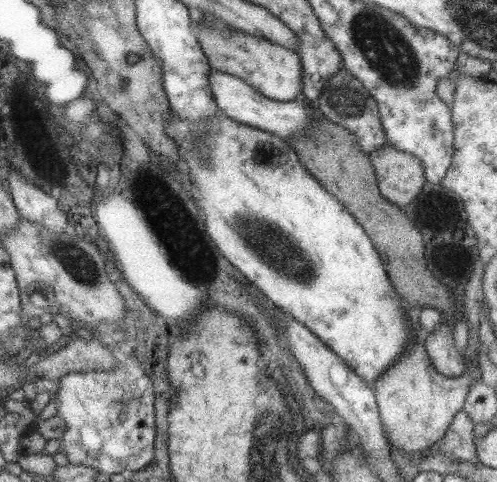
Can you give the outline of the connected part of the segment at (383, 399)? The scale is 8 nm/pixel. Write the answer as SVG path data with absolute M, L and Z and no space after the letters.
M409 317L407 319L411 325L411 342L407 348L403 348L403 354L391 366L387 366L381 376L377 376L371 387L375 391L378 415L385 428L388 444L401 450L398 454L409 459L422 454L437 441L442 441L449 422L463 408L467 388L475 380L481 380L481 371L476 365L453 379L439 374L429 362L424 342L418 334L419 326L414 325Z

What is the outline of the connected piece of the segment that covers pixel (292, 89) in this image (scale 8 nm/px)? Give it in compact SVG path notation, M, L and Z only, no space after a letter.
M192 16L192 20L191 30L212 69L237 76L270 100L293 101L302 95L301 63L295 51L275 42L269 42L265 38L250 36L227 26L219 31L209 29L201 20L197 20L196 16Z

